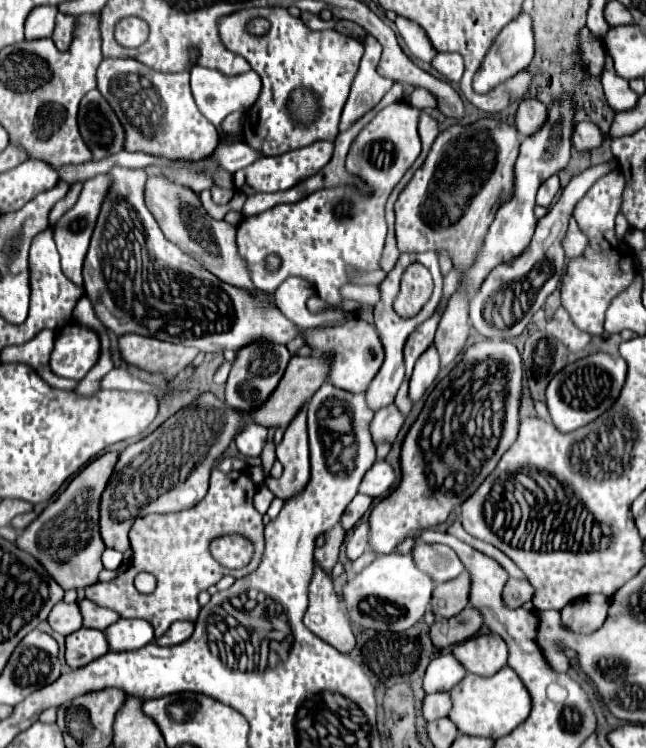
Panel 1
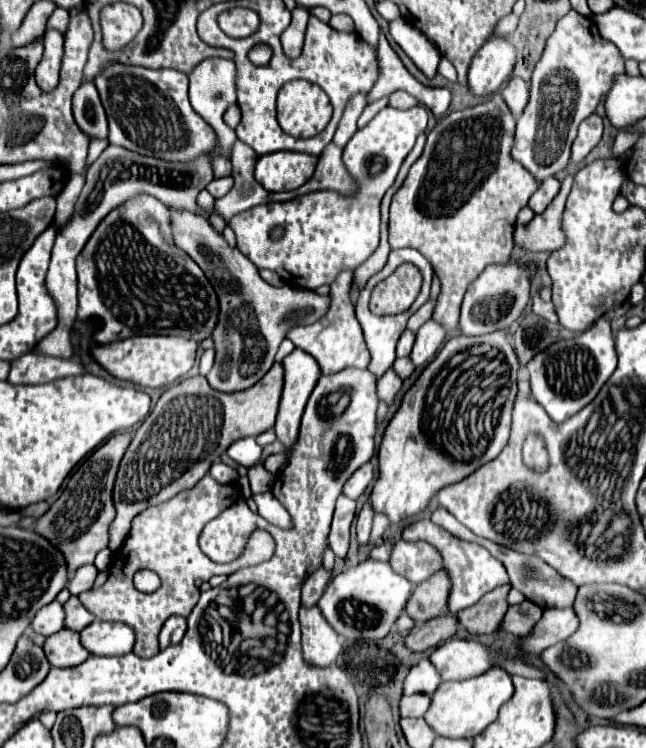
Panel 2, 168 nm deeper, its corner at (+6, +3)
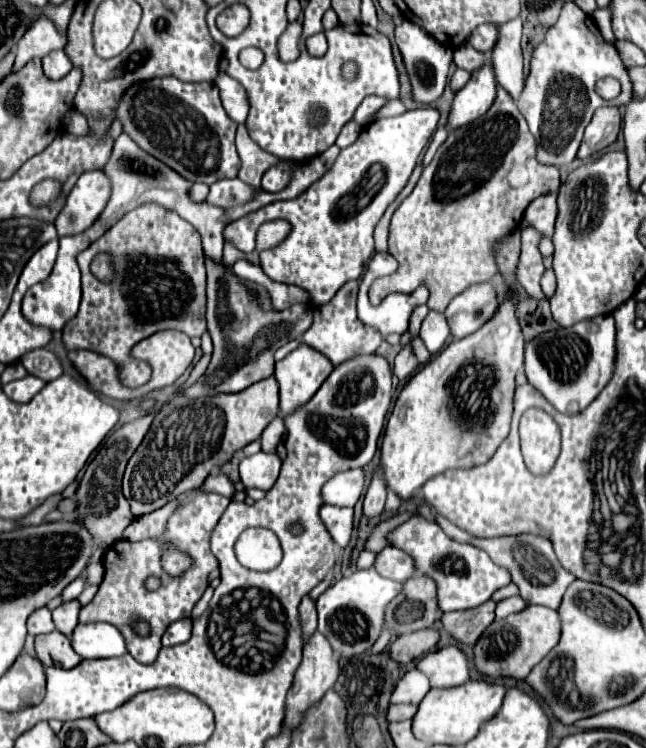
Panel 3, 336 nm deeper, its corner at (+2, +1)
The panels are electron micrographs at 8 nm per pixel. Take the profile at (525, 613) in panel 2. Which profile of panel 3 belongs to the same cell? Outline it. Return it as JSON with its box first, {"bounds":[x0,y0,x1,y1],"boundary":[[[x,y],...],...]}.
{"bounds":[495,596,527,620],"boundary":[[[509,596],[509,598],[501,600],[501,602],[497,602],[495,616],[497,616],[497,620],[503,620],[505,616],[509,616],[509,614],[513,614],[513,612],[521,612],[521,608],[525,608],[525,606],[527,606],[527,602],[525,602],[523,598],[519,598],[519,596]]]}

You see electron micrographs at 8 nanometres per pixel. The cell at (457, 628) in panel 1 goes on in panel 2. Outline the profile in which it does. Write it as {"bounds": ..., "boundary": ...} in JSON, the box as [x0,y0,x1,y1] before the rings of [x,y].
{"bounds":[405,612,459,652],"boundary":[[[447,612],[443,616],[437,616],[433,620],[427,620],[423,624],[417,624],[405,638],[405,644],[413,652],[423,652],[429,648],[441,646],[445,640],[453,638],[459,628],[459,620],[455,614]]]}

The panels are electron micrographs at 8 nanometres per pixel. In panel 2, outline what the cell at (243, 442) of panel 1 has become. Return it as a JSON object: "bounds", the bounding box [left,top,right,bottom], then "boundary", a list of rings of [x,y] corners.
{"bounds":[227,436,261,466],"boundary":[[[247,436],[247,438],[241,438],[237,442],[233,442],[229,448],[227,448],[227,454],[237,462],[237,464],[243,464],[243,466],[253,466],[259,462],[261,458],[261,446],[257,444],[257,440],[253,436]]]}

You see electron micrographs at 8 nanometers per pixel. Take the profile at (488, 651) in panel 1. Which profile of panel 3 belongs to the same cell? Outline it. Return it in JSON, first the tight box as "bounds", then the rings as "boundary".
{"bounds":[415,646,469,688],"boundary":[[[447,646],[425,654],[415,668],[429,678],[431,688],[461,686],[469,680],[467,656],[457,646]]]}

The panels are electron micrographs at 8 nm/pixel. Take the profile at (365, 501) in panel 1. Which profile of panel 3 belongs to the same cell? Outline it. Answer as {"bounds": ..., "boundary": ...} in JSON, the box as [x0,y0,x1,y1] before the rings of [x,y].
{"bounds":[319,504,353,548],"boundary":[[[325,504],[325,506],[321,506],[319,516],[321,516],[327,532],[335,540],[335,544],[345,548],[349,544],[351,532],[353,532],[353,508],[337,508],[337,506]]]}

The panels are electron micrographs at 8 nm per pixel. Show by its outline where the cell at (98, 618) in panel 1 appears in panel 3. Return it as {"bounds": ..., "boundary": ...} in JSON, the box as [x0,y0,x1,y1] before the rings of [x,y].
{"bounds":[53,600,79,636],"boundary":[[[71,600],[71,602],[63,602],[61,606],[57,606],[53,610],[53,624],[59,632],[63,632],[65,636],[71,636],[73,628],[79,624],[77,622],[77,614],[79,614],[79,602]]]}

